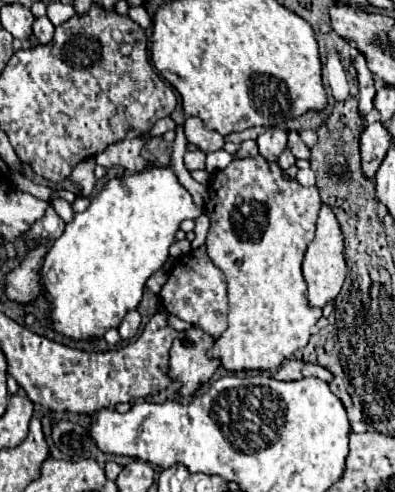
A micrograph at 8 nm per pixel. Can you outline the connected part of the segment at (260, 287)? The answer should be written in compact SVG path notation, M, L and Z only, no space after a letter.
M262 155L232 159L226 169L212 175L210 201L204 209L210 219L206 249L212 263L226 275L230 311L228 329L220 335L208 355L220 359L226 371L272 371L298 349L306 347L314 323L322 317L322 309L308 305L306 281L300 265L306 247L314 239L314 223L320 207L322 201L316 187L302 187L294 179L284 179L280 167L266 161Z

